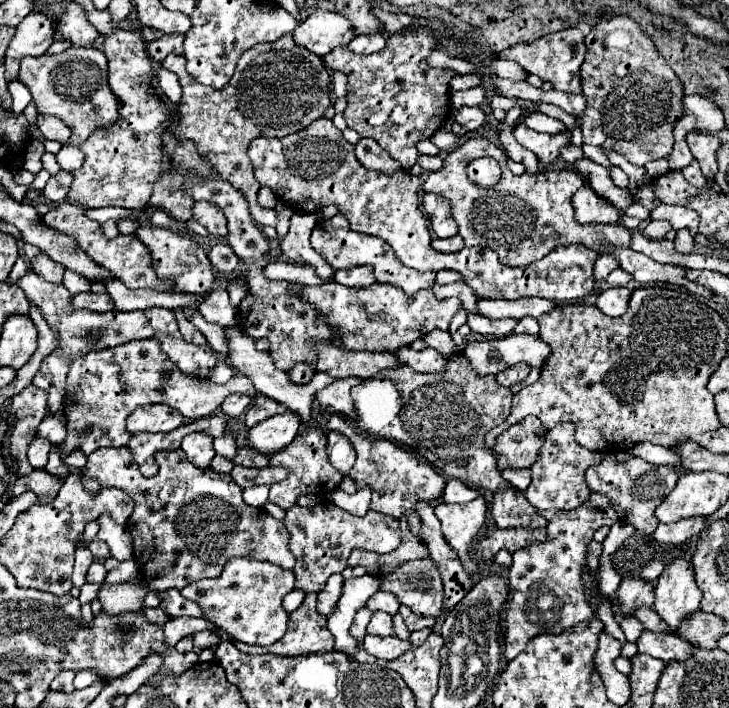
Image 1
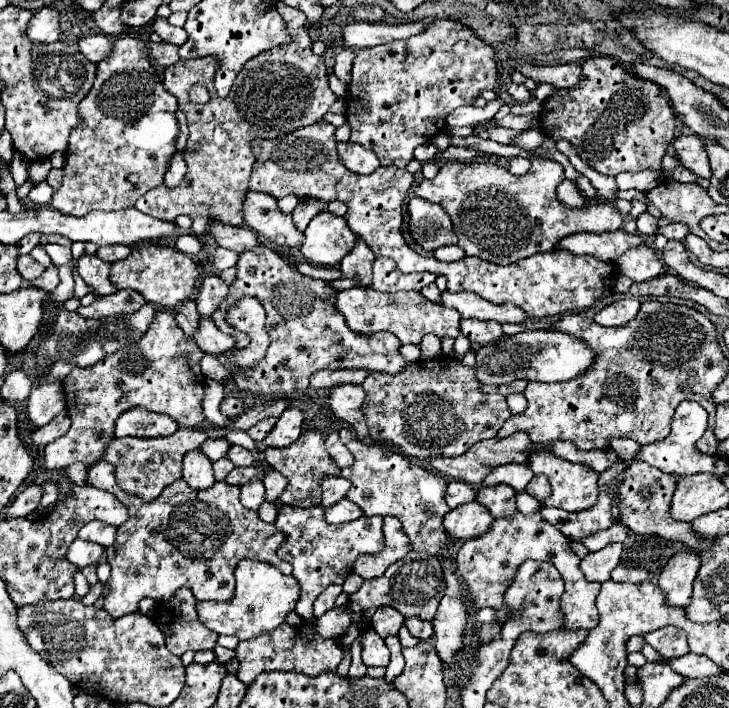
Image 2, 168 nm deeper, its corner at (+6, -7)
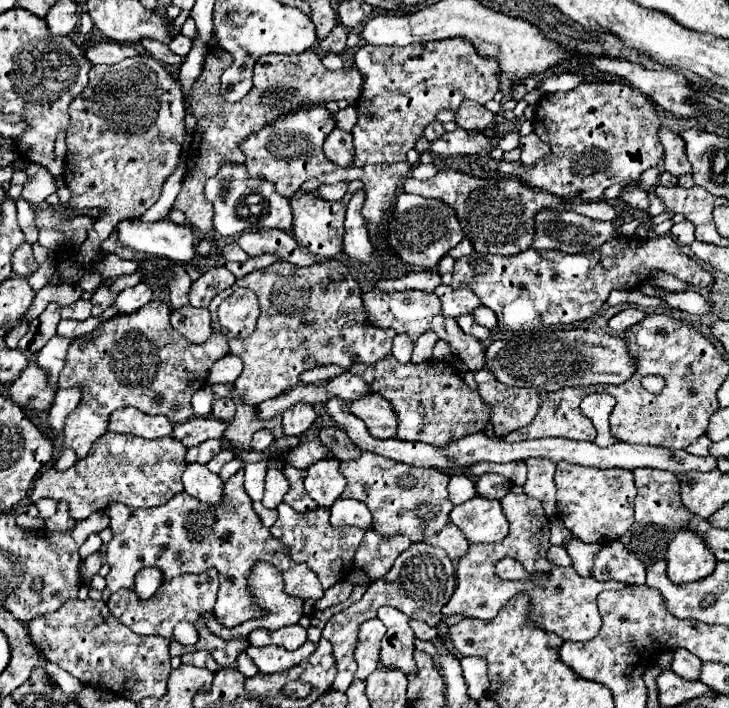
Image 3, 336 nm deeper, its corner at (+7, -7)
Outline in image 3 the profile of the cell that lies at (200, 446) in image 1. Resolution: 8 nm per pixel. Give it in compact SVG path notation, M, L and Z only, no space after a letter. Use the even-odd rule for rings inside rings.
M203 464L187 466L183 472L183 486L187 494L209 506L219 506L223 500L223 480Z

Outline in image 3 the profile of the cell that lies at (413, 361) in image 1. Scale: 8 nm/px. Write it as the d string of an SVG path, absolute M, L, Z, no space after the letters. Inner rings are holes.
M281 260L239 278L231 290L219 292L211 300L213 326L219 326L215 320L217 308L235 288L251 288L259 298L261 316L255 332L245 340L229 338L231 354L243 360L243 372L235 380L235 388L245 404L261 404L281 396L299 384L303 370L315 368L315 364L337 364L349 370L355 362L375 364L391 354L395 332L365 326L367 310L361 300L365 272L365 266L347 266L339 260L323 260L309 268L295 268Z

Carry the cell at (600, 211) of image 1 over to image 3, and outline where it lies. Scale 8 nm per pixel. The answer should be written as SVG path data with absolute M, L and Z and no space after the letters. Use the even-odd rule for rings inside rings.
M607 82L607 84L579 84L571 92L555 92L547 94L535 104L533 130L539 134L543 142L551 146L551 154L539 160L535 166L525 168L523 162L505 162L501 160L497 170L503 176L519 176L525 184L537 186L549 194L555 194L563 200L581 200L593 202L599 200L603 190L611 184L623 184L637 180L647 168L653 168L663 158L663 146L657 140L659 124L645 118L645 108L653 108L649 100L645 100L639 92L635 92L629 84L623 82Z

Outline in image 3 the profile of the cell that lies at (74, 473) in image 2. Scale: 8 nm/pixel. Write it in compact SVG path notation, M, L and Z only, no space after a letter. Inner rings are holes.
M107 432L93 444L91 452L83 460L77 460L69 470L57 472L51 468L43 472L35 482L31 500L65 500L69 504L71 518L77 522L89 518L93 512L105 510L111 502L123 502L133 508L167 504L177 492L183 492L181 474L187 466L185 450L187 448L177 440L171 440L171 436L147 440L131 434Z

